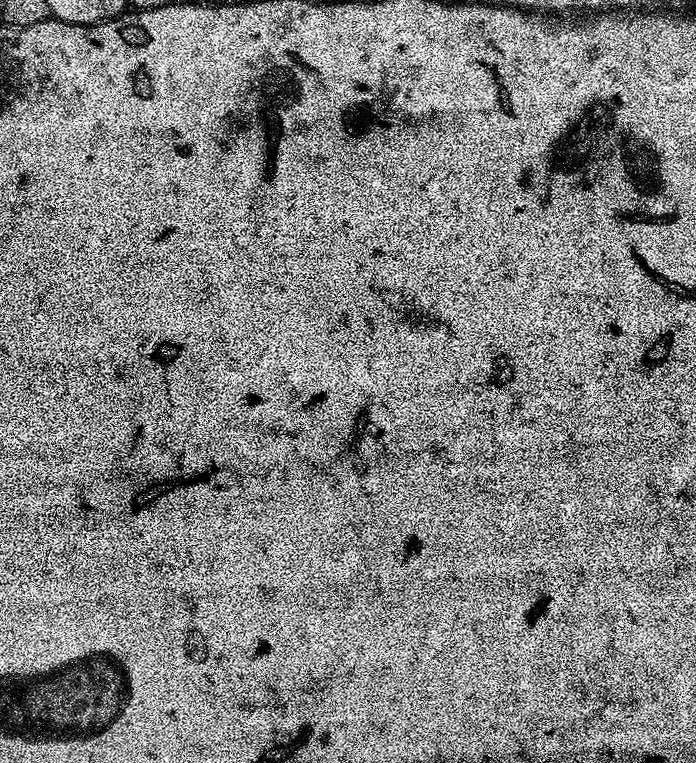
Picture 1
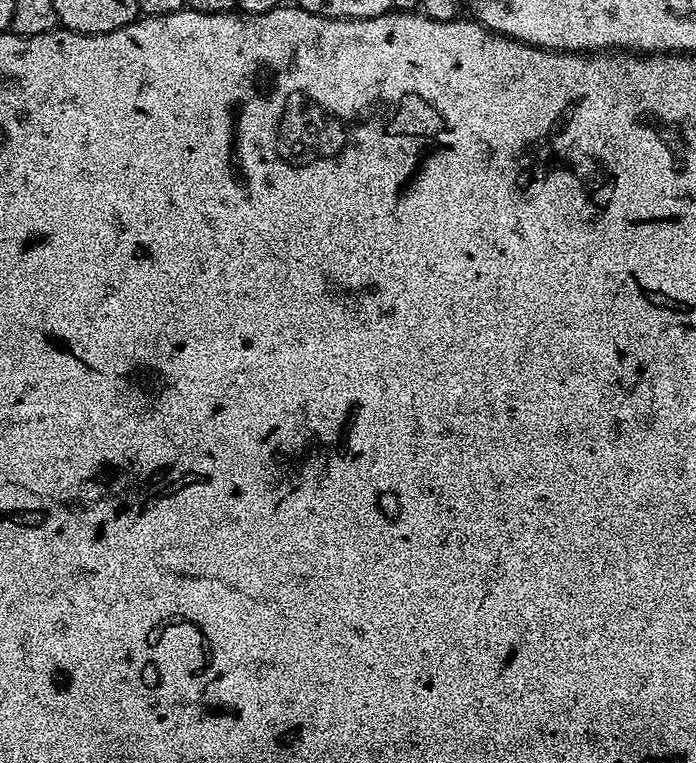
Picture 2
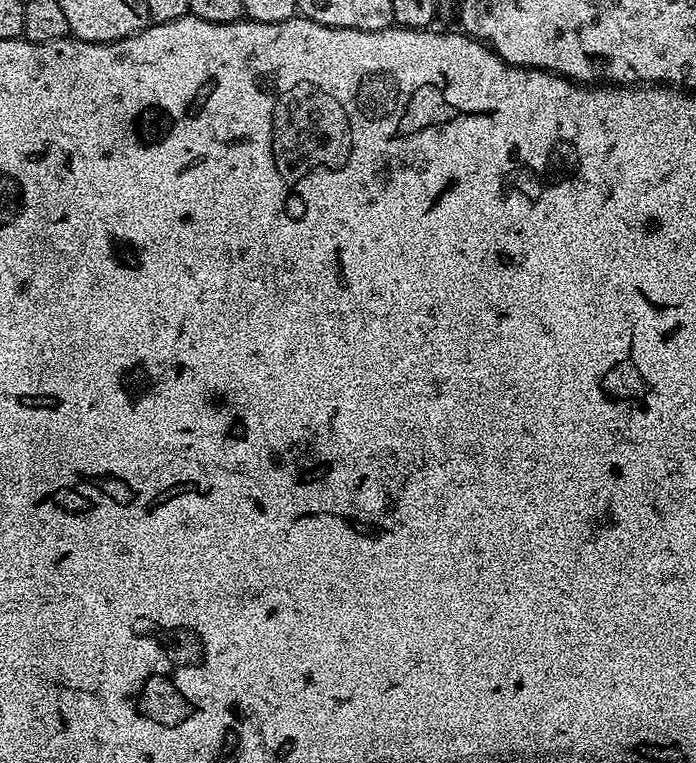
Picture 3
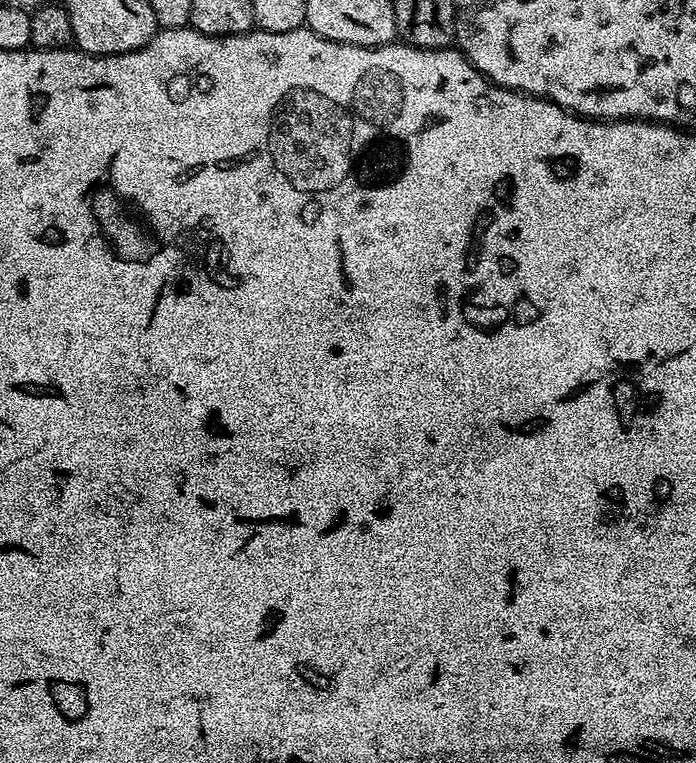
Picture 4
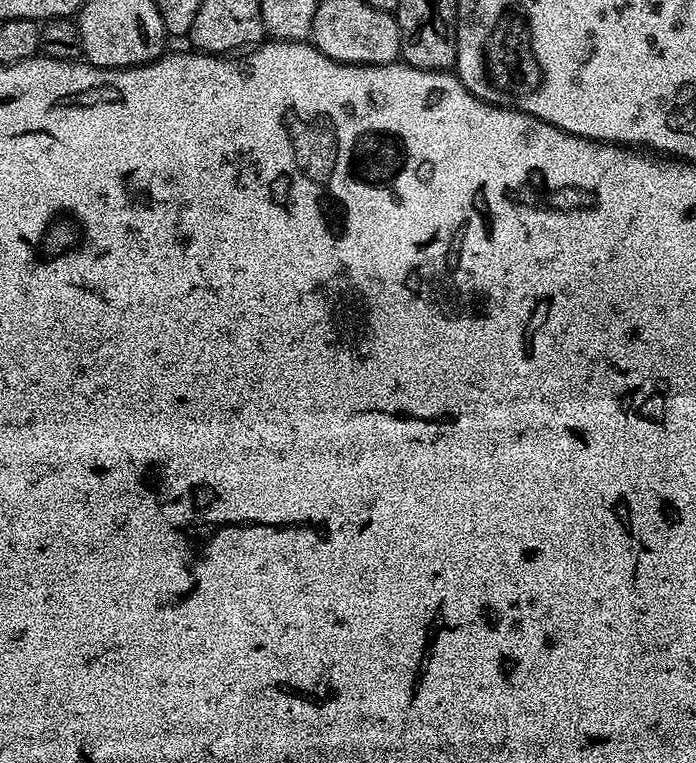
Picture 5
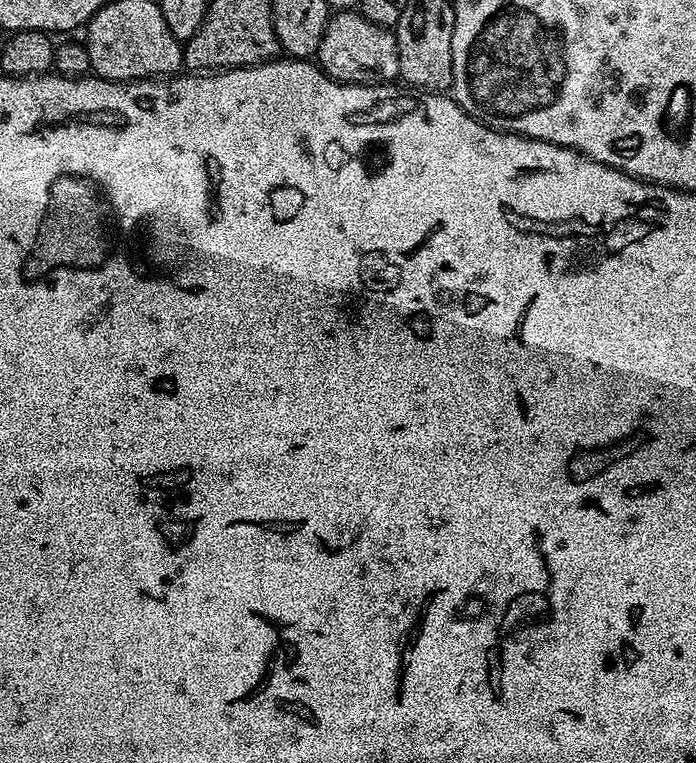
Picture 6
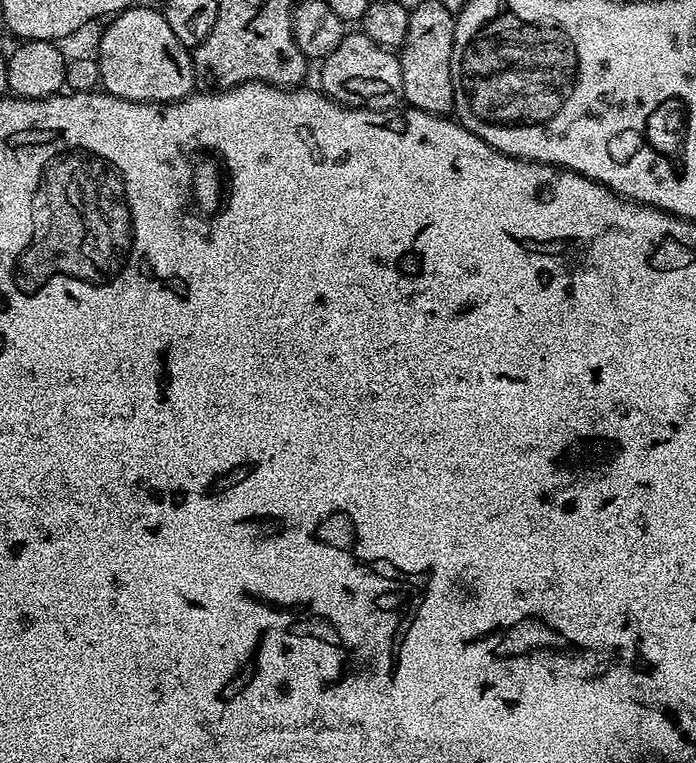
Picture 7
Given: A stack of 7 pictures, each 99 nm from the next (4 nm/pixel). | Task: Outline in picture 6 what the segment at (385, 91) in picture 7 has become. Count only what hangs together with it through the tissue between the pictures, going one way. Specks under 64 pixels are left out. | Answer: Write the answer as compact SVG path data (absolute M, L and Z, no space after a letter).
M340 10L329 19L328 26L324 31L324 37L317 50L315 59L319 67L324 69L326 75L333 80L339 80L346 84L378 84L392 82L400 75L398 66L398 46L395 35L389 29L370 22L365 16L361 16L356 10Z

